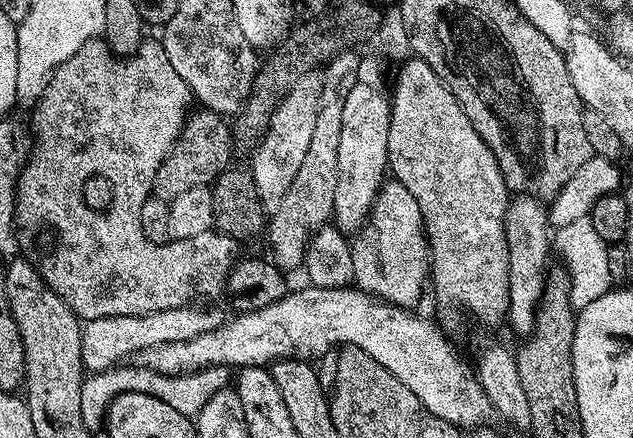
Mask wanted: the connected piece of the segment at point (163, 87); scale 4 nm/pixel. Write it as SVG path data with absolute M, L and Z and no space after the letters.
M91 39L71 58L67 58L62 65L54 69L47 80L41 97L38 98L37 105L31 113L33 145L17 182L16 229L24 247L26 249L29 247L28 255L37 265L41 277L59 294L59 298L63 298L63 302L67 302L67 306L71 306L71 310L82 321L88 322L108 316L155 314L159 310L173 310L194 302L209 302L212 301L209 300L212 296L217 296L220 292L222 295L226 291L229 271L239 259L238 241L225 236L218 230L210 230L196 234L195 237L173 238L168 244L156 244L145 237L143 228L137 228L137 208L133 208L133 200L125 200L125 196L121 196L121 184L145 184L145 180L149 180L149 176L155 176L153 168L159 170L166 154L172 150L173 143L185 129L185 122L193 103L193 92L187 86L187 82L183 82L183 78L179 78L175 66L171 66L171 58L167 58L164 46L156 39L146 39L128 58L113 55L104 39Z

